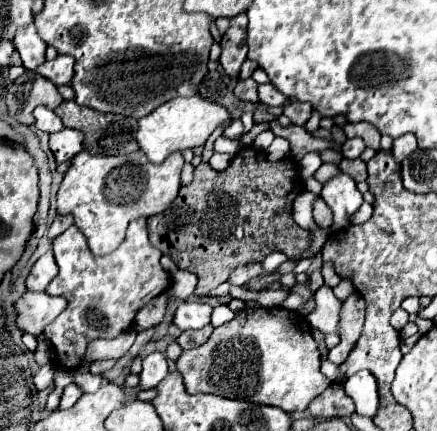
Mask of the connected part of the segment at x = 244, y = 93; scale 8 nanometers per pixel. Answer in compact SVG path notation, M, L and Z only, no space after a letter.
M248 78L248 80L240 80L238 86L234 88L234 96L238 100L244 100L244 102L254 102L254 104L260 104L260 98L258 98L258 84Z

